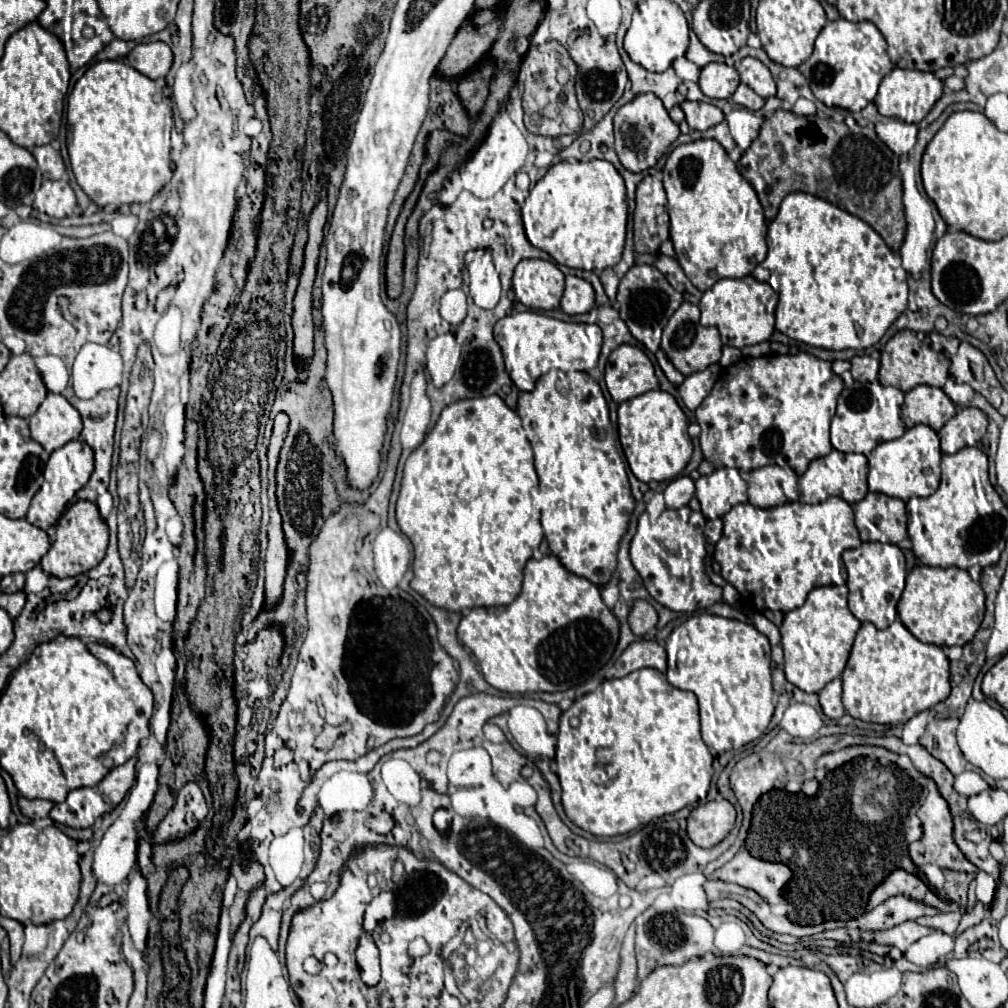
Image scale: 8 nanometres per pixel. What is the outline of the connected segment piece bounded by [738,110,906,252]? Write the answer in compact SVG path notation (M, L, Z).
M776 110L766 116L758 138L742 154L738 170L754 186L768 222L776 218L784 196L792 192L806 192L824 198L830 204L836 204L838 208L870 224L884 238L888 248L892 248L892 252L898 252L900 244L904 242L906 218L902 204L902 178L898 170L898 156L878 138L878 134L874 132L874 124L868 124L864 128L852 126L850 130L844 122L834 122L832 118L826 120L818 116L796 116L788 110Z

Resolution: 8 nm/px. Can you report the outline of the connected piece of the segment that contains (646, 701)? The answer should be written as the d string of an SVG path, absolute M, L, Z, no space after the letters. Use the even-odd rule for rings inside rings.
M654 668L606 680L598 690L574 700L572 708L560 716L554 760L558 764L556 774L562 784L566 816L594 836L628 834L684 806L704 804L712 778L712 754L700 736L696 696L670 686L666 676ZM572 718L578 720L578 726L572 726Z

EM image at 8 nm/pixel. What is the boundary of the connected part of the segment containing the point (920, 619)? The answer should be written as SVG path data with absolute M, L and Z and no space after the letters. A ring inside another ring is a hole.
M916 566L906 578L906 588L898 602L898 616L920 642L964 646L974 638L984 618L984 592L962 568Z

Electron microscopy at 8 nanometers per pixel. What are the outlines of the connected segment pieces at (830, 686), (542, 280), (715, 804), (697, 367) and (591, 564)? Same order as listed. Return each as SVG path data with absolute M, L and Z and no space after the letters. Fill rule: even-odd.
M836 678L832 682L828 682L822 690L820 690L820 706L824 710L824 714L828 718L838 720L840 716L844 716L844 704L842 704L842 680Z
M520 260L514 270L512 288L524 306L534 310L554 310L560 308L564 274L548 260Z
M718 796L716 800L698 806L688 816L688 836L700 848L712 848L726 838L736 820L734 806Z
M684 302L668 320L664 334L662 334L662 350L666 352L666 356L670 358L670 362L684 374L690 376L694 372L700 372L704 368L708 368L710 364L716 364L720 360L722 354L722 340L720 340L720 332L716 332L716 328L712 326L702 326L700 322L700 310L696 304Z
M550 370L540 376L532 392L518 394L516 412L522 418L526 436L534 450L534 466L540 480L540 490L544 494L542 528L552 554L556 554L570 572L584 576L594 584L604 584L616 568L618 544L628 528L630 514L634 510L634 498L626 468L616 450L609 407L601 387L586 372L574 370L574 376L568 376L560 370Z

